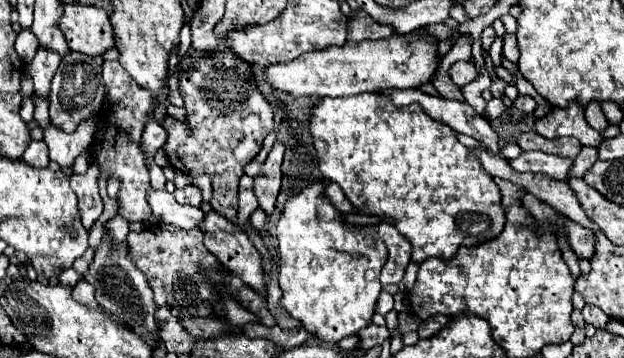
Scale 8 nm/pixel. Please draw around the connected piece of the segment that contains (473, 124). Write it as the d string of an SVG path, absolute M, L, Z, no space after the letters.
M381 89L377 91L379 95L385 95L389 97L397 107L405 107L405 105L419 105L429 117L433 117L435 121L443 123L443 125L449 125L453 131L457 133L465 133L465 135L471 135L473 139L477 139L479 143L483 143L493 155L499 155L501 147L499 147L499 137L497 133L491 129L491 125L467 103L467 101L457 101L457 99L445 99L445 97L437 97L437 95L427 95L419 89Z

